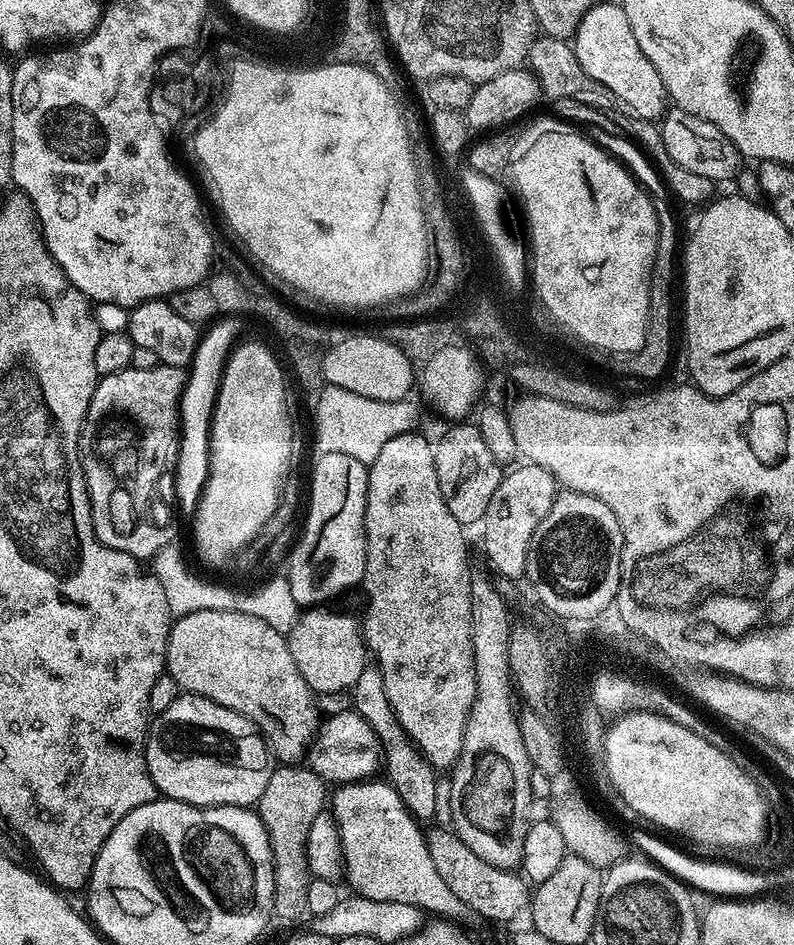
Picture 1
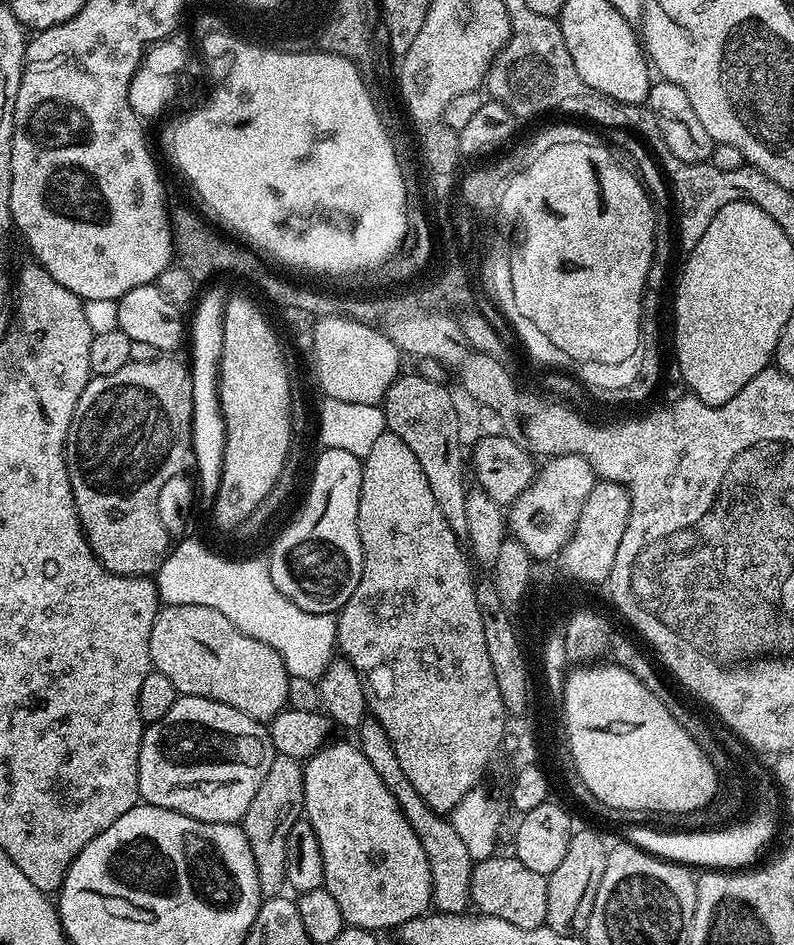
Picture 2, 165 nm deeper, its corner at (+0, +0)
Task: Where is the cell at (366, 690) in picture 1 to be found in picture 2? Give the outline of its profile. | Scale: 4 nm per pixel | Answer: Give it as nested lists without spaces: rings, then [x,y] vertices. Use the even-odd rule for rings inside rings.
[[[374,718],[363,720],[358,729],[358,746],[362,754],[370,761],[370,766],[378,773],[378,778],[394,794],[398,802],[400,812],[410,822],[414,834],[418,834],[418,842],[422,842],[422,850],[426,850],[426,862],[430,862],[430,878],[432,879],[432,903],[435,911],[455,912],[464,914],[469,911],[472,895],[470,894],[470,878],[472,877],[472,860],[470,853],[466,850],[465,843],[458,838],[451,819],[445,818],[441,813],[434,811],[414,790],[414,782],[406,778],[402,766],[398,763],[398,754],[394,754],[394,746],[390,746],[390,738],[386,738],[386,730]]]

